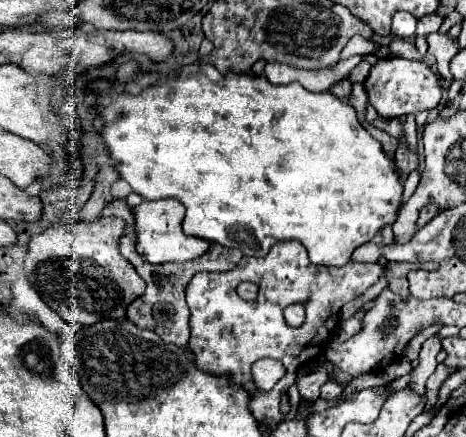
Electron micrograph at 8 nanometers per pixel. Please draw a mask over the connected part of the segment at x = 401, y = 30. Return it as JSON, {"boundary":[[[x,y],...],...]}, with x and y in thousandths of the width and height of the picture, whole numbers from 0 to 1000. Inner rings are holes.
{"boundary":[[[845,32],[845,50],[841,50],[841,78],[854,87],[884,87],[888,69],[893,69],[893,41],[884,41],[880,32]]]}

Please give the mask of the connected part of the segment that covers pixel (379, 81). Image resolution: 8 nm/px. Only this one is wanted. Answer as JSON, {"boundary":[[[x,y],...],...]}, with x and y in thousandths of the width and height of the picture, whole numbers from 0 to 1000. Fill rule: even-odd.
{"boundary":[[[871,133],[811,137],[811,146],[798,151],[781,201],[790,211],[790,233],[820,270],[863,270],[876,261],[897,261],[906,252],[927,252],[944,238],[948,224],[948,197],[923,151]]]}

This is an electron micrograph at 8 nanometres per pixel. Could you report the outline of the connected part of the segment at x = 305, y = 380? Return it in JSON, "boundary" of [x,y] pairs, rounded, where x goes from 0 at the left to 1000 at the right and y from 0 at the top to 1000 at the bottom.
{"boundary":[[[682,842],[665,856],[652,856],[639,865],[635,883],[639,883],[639,897],[644,897],[644,911],[652,911],[652,920],[661,924],[674,924],[687,906],[687,883],[704,870],[704,856],[700,856],[700,842]]]}

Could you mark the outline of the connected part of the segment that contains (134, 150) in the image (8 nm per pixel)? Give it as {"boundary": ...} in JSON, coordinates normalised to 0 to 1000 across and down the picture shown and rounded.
{"boundary":[[[270,142],[270,146],[262,146],[258,156],[253,156],[253,188],[206,188],[206,192],[197,192],[202,201],[206,201],[206,211],[215,215],[215,220],[236,220],[240,224],[240,233],[236,233],[236,243],[215,243],[210,247],[210,261],[227,275],[227,288],[223,288],[223,302],[219,302],[219,316],[223,316],[223,325],[227,325],[227,334],[232,334],[232,348],[236,348],[236,357],[245,362],[245,366],[253,366],[258,371],[258,380],[249,384],[253,389],[253,398],[258,398],[258,407],[266,407],[279,426],[283,426],[283,435],[292,439],[292,444],[300,444],[309,458],[343,458],[343,453],[378,453],[378,458],[386,458],[391,467],[395,467],[395,476],[399,476],[399,499],[395,499],[395,535],[403,535],[403,540],[425,540],[425,545],[438,545],[438,549],[451,549],[451,554],[468,554],[468,558],[476,558],[476,563],[489,563],[489,568],[511,568],[511,572],[519,572],[524,577],[524,586],[571,586],[575,581],[575,572],[584,568],[584,558],[592,558],[592,554],[601,554],[601,549],[639,549],[657,572],[661,572],[661,586],[665,586],[665,595],[670,595],[670,604],[678,604],[678,609],[738,609],[747,595],[751,595],[751,586],[755,586],[755,577],[768,568],[768,563],[777,563],[781,554],[790,554],[790,549],[798,549],[803,545],[803,535],[807,531],[815,531],[824,517],[833,517],[833,513],[841,513],[850,499],[854,499],[854,481],[858,481],[858,471],[863,471],[863,421],[858,421],[858,394],[854,394],[854,384],[850,384],[850,375],[845,375],[845,366],[841,362],[833,362],[824,348],[820,348],[820,330],[811,325],[811,320],[803,320],[781,293],[777,293],[777,284],[768,279],[768,270],[764,270],[764,252],[747,238],[747,233],[738,233],[738,229],[730,229],[730,224],[721,224],[712,211],[665,211],[665,206],[657,206],[648,192],[639,192],[639,188],[622,188],[622,192],[601,192],[601,197],[588,197],[588,192],[579,192],[567,174],[536,174],[536,169],[489,169],[489,174],[476,174],[459,151],[446,151],[446,146],[408,146],[408,151],[399,151],[395,160],[391,160],[391,174],[386,178],[365,178],[365,188],[356,188],[356,192],[343,192],[343,197],[335,197],[335,201],[313,201],[305,215],[249,215],[249,206],[240,206],[240,201],[249,201],[253,192],[262,192],[262,188],[270,188],[270,183],[279,183],[279,178],[288,178],[296,169],[296,146],[292,142]]]}

